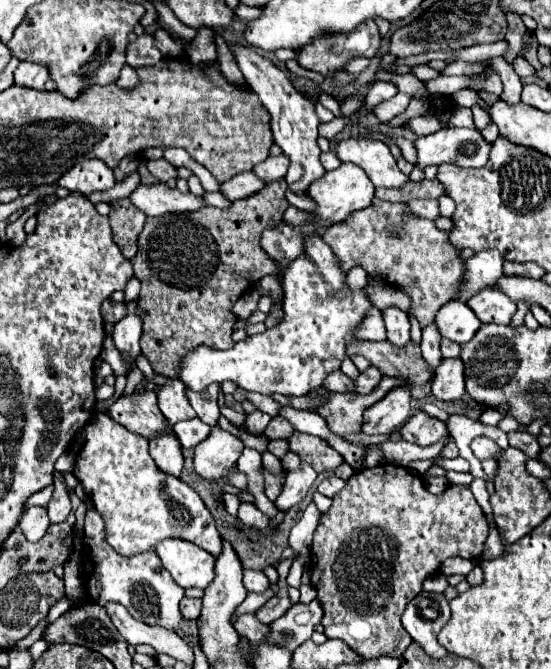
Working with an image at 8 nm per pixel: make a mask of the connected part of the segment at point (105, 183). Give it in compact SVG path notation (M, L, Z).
M84 160L70 168L60 180L58 186L72 190L80 190L84 196L96 190L110 190L116 184L114 170L108 168L102 160Z

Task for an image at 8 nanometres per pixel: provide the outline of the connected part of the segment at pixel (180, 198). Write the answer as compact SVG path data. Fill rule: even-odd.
M140 184L132 194L130 202L144 212L146 216L162 216L162 214L178 214L190 212L204 206L202 196L182 194L178 188L172 190L166 184Z

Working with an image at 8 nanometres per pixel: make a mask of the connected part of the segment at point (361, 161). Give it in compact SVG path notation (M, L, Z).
M346 138L338 142L336 156L342 162L358 164L374 186L400 188L408 182L408 176L396 166L390 148L376 138Z

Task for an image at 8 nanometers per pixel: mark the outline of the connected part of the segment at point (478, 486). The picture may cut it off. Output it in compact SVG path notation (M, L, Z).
M474 478L474 482L470 484L470 490L472 490L474 498L478 500L478 504L482 506L484 514L486 514L488 518L492 518L492 512L490 512L490 504L488 504L488 492L486 492L486 480L482 480L482 478Z

